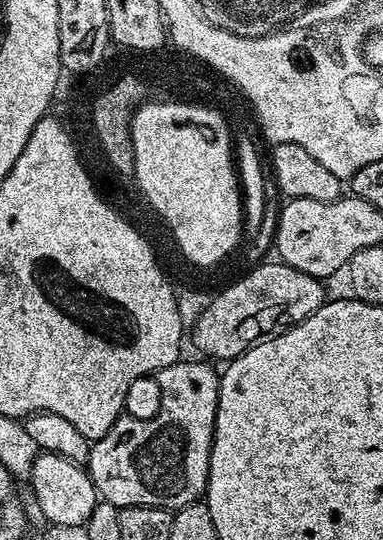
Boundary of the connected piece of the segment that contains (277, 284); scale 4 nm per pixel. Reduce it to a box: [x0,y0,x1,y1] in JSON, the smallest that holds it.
[190,263,325,363]

